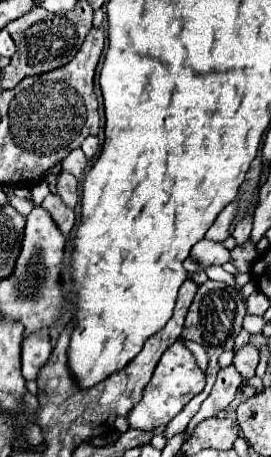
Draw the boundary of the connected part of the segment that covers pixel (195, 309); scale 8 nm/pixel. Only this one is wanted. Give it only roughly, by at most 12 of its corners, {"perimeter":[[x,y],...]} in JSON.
{"perimeter":[[218,281],[198,287],[182,339],[208,353],[206,387],[172,419],[170,439],[184,431],[220,371],[218,357],[234,347],[246,307]]}

